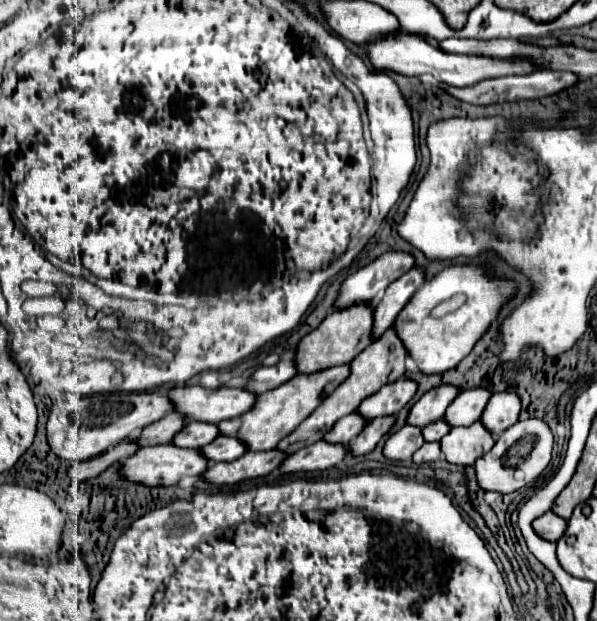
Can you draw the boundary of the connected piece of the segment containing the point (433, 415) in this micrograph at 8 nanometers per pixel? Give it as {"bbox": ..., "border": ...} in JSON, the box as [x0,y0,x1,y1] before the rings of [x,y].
{"bbox":[407,383,461,427],"border":[[[441,383],[433,389],[429,389],[411,409],[407,423],[413,423],[417,427],[425,427],[427,423],[439,421],[443,419],[447,407],[451,405],[451,401],[459,395],[461,389],[457,389],[455,385],[449,383]]]}

